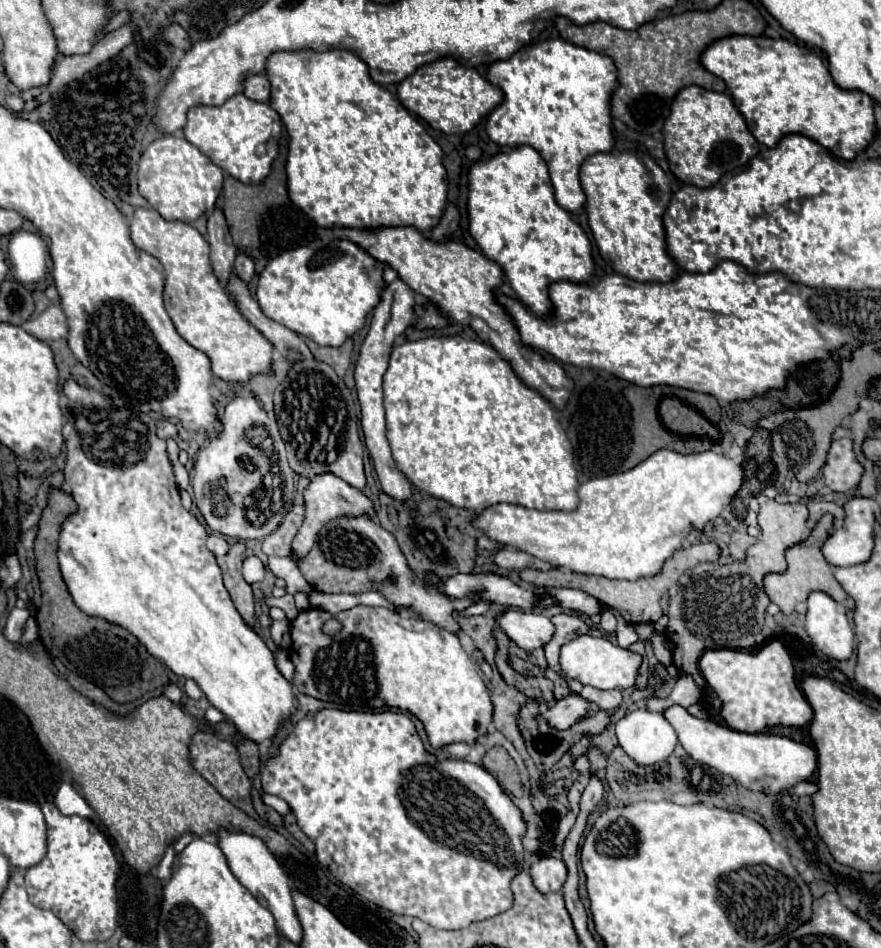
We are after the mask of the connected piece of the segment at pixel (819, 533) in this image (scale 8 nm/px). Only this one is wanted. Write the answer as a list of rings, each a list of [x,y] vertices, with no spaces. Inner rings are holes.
[[[825,514],[819,520],[819,524],[813,528],[813,534],[811,534],[809,540],[805,540],[805,542],[801,542],[801,544],[797,544],[797,546],[793,546],[793,548],[787,550],[787,564],[789,564],[787,572],[783,572],[783,574],[767,574],[765,576],[765,592],[767,592],[769,600],[775,602],[781,608],[783,614],[793,614],[795,606],[799,602],[805,602],[807,596],[811,592],[815,592],[815,590],[829,594],[831,598],[835,598],[835,602],[843,604],[847,610],[855,608],[853,598],[847,596],[847,592],[841,588],[841,584],[835,580],[835,576],[833,576],[833,586],[829,586],[833,570],[831,570],[831,564],[825,560],[825,556],[821,554],[821,546],[829,538],[831,528],[833,528],[833,516]]]

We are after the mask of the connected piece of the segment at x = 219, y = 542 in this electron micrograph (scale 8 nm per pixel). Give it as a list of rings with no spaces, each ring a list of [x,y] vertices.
[[[211,535],[210,538],[208,538],[207,542],[207,548],[215,554],[215,556],[223,556],[223,554],[227,554],[227,550],[229,550],[229,544],[227,544],[227,541],[222,536],[222,538],[216,538],[218,536]]]

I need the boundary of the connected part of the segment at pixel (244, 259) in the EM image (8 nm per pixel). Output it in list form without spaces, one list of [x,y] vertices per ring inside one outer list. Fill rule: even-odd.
[[[237,254],[233,268],[235,268],[235,274],[237,274],[243,282],[249,282],[249,280],[253,278],[253,274],[255,274],[253,260],[251,260],[249,256],[245,256],[245,254]]]

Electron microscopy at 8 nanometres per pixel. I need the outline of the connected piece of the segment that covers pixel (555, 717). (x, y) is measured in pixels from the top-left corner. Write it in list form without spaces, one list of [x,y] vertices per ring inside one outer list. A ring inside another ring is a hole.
[[[571,694],[567,698],[559,700],[553,708],[545,710],[541,716],[549,722],[549,726],[567,730],[569,726],[573,726],[577,720],[585,718],[587,714],[589,714],[589,702],[585,698],[581,698],[579,694]]]

